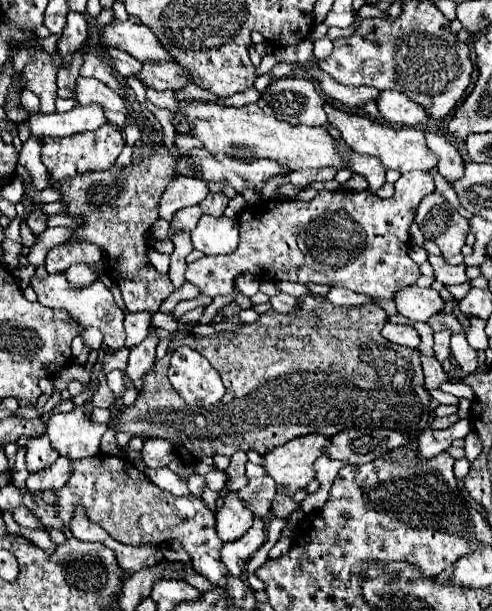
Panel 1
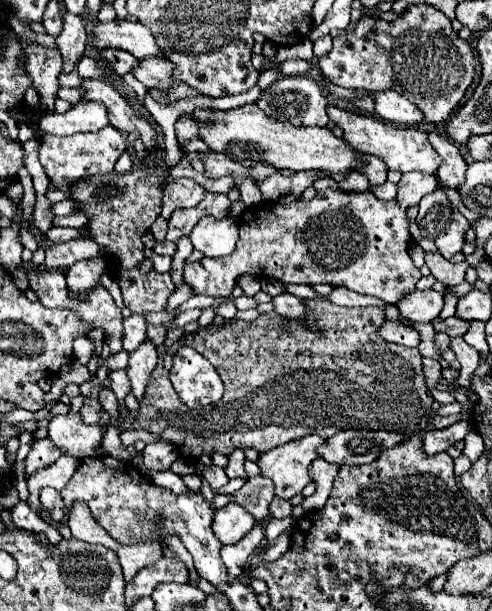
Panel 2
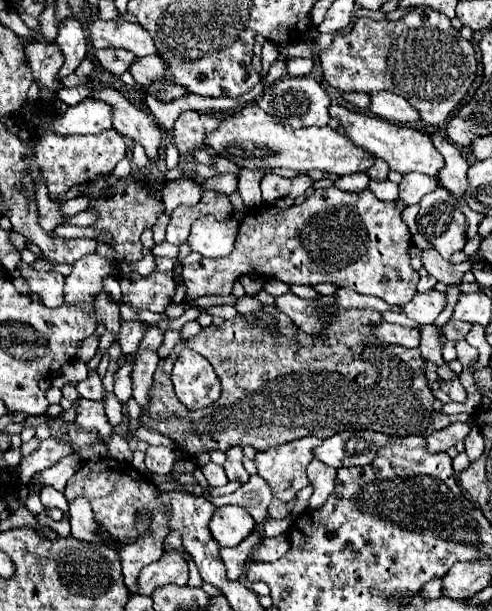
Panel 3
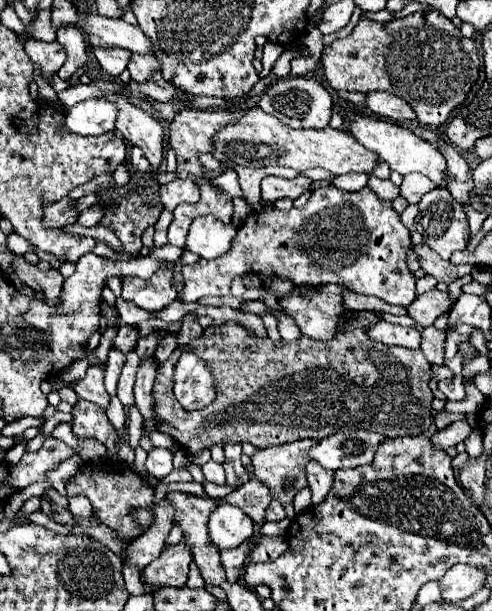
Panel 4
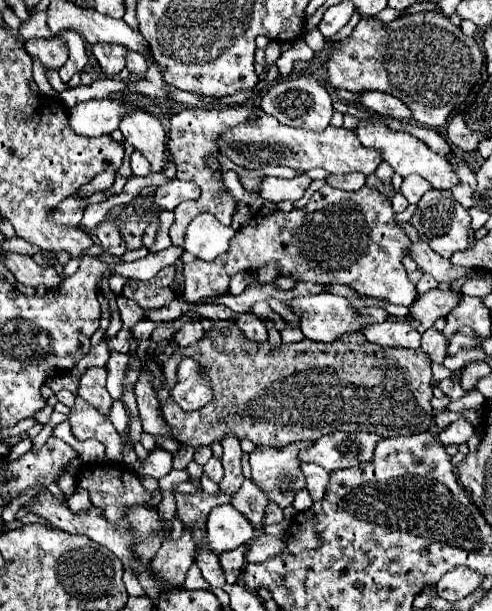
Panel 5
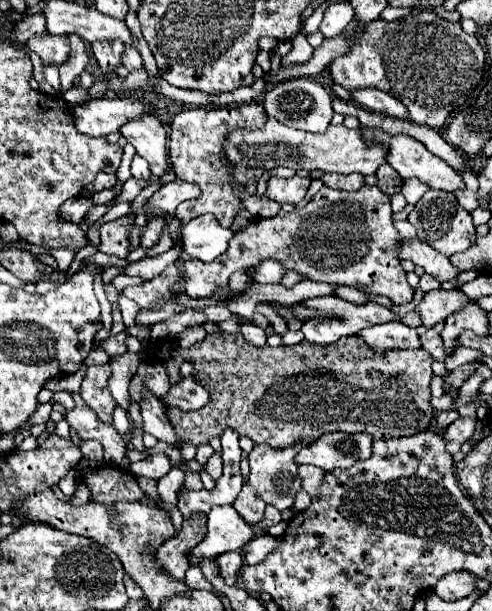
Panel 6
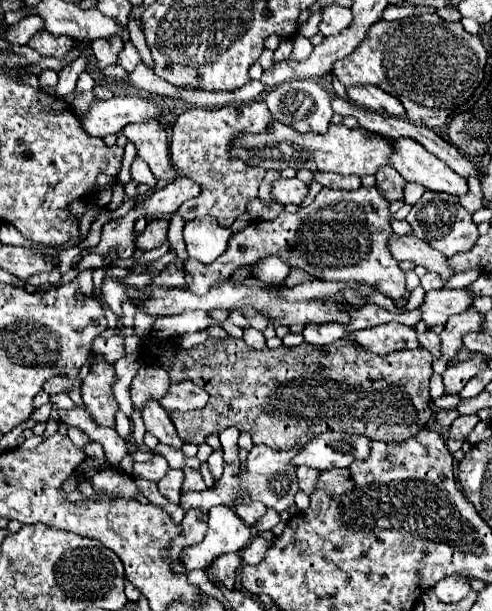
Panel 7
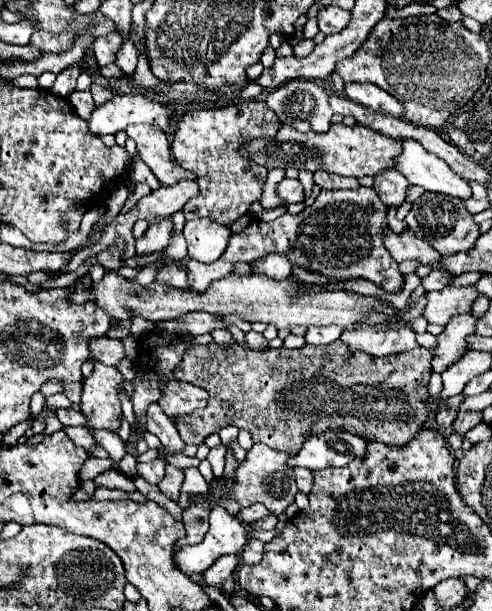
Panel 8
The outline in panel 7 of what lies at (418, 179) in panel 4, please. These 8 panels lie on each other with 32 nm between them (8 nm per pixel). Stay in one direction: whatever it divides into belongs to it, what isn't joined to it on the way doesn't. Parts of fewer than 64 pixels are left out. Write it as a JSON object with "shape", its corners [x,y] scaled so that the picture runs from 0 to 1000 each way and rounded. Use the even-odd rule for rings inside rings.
{"shape":[[[829,298],[821,308],[823,331],[846,331],[846,327],[850,327],[858,318],[862,318],[862,308],[854,308],[850,301],[837,301],[837,298]]]}

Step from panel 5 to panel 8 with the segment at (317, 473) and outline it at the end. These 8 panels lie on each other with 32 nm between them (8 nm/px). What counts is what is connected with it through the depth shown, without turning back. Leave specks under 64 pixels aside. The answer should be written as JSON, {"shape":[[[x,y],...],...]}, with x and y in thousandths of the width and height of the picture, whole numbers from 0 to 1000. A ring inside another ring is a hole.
{"shape":[[[602,766],[598,779],[602,779],[606,802],[614,809],[626,809],[634,802],[634,769],[626,769],[626,766]]]}

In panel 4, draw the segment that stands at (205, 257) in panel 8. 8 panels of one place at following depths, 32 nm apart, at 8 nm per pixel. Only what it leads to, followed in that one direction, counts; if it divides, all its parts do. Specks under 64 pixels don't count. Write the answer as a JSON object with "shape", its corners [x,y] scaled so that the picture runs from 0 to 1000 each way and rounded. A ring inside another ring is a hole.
{"shape":[[[431,350],[402,354],[382,376],[378,409],[402,416],[415,426],[435,426],[467,409],[480,373],[472,367],[447,367]]]}

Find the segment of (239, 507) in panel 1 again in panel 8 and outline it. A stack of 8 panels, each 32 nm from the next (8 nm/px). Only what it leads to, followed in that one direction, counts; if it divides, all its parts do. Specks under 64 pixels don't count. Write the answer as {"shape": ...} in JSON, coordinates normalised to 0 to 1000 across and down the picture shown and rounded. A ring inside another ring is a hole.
{"shape":[[[435,831],[427,838],[423,877],[398,894],[370,894],[354,903],[350,923],[370,939],[411,939],[447,910],[484,907],[504,887],[504,871],[480,845],[463,845],[455,831]]]}

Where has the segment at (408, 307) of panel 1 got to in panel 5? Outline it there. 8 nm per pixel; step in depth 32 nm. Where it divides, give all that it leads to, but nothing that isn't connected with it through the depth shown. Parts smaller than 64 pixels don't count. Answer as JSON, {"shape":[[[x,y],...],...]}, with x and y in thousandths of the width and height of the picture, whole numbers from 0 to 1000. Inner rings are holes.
{"shape":[[[874,475],[862,484],[854,484],[837,504],[833,514],[854,524],[862,537],[878,537],[890,520],[907,520],[939,491],[939,481],[919,475]]]}

